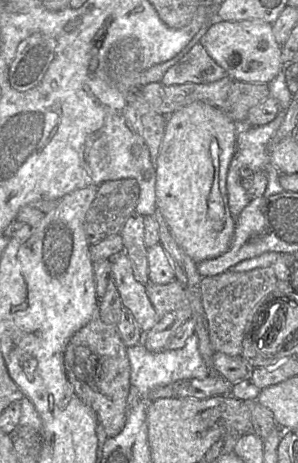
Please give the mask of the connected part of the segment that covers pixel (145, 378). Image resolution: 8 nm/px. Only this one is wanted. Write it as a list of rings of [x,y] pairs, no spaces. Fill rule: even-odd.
[[[194,333],[191,335],[184,347],[176,350],[165,349],[160,352],[150,352],[143,343],[127,348],[127,355],[130,362],[130,383],[135,391],[135,395],[140,395],[145,402],[150,391],[160,386],[168,386],[179,380],[205,379],[210,376],[200,352],[198,337]]]

